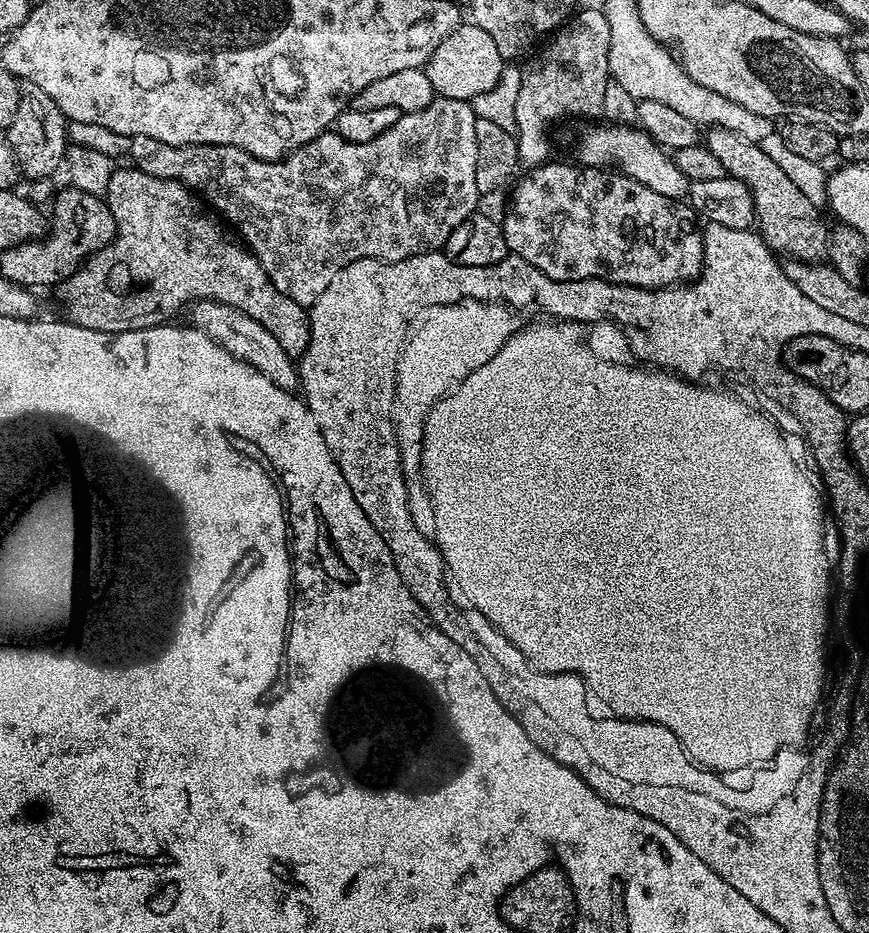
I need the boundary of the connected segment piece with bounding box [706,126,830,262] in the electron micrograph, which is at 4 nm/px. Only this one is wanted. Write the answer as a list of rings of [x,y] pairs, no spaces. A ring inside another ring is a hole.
[[[717,126],[709,127],[707,132],[706,146],[710,154],[722,162],[727,175],[742,181],[750,190],[756,207],[760,239],[781,257],[805,262],[823,261],[828,250],[830,228],[820,221],[820,212],[816,209],[819,207],[813,200],[806,198],[806,194],[802,194],[802,190],[798,190],[798,186],[786,178],[784,171],[767,157],[759,143],[748,141],[732,130]]]

